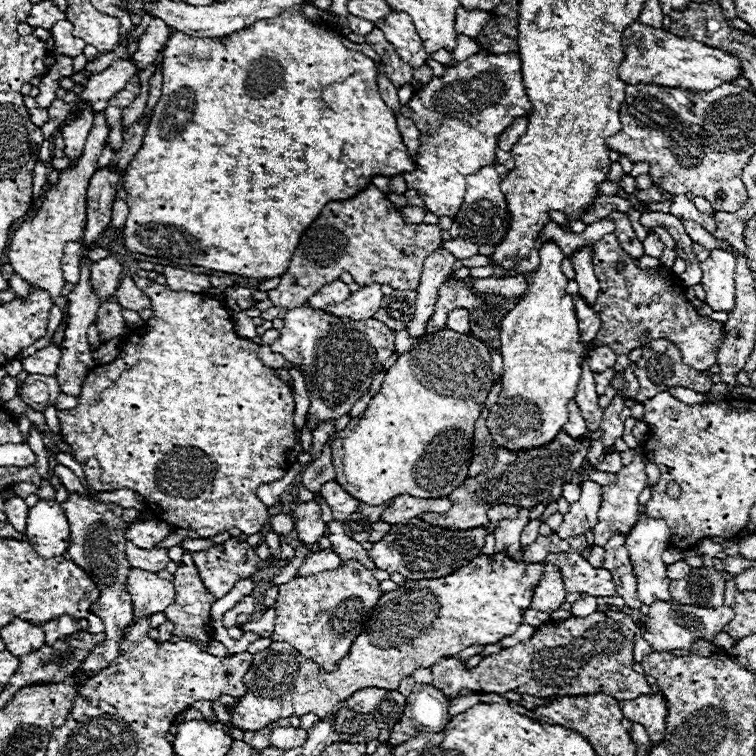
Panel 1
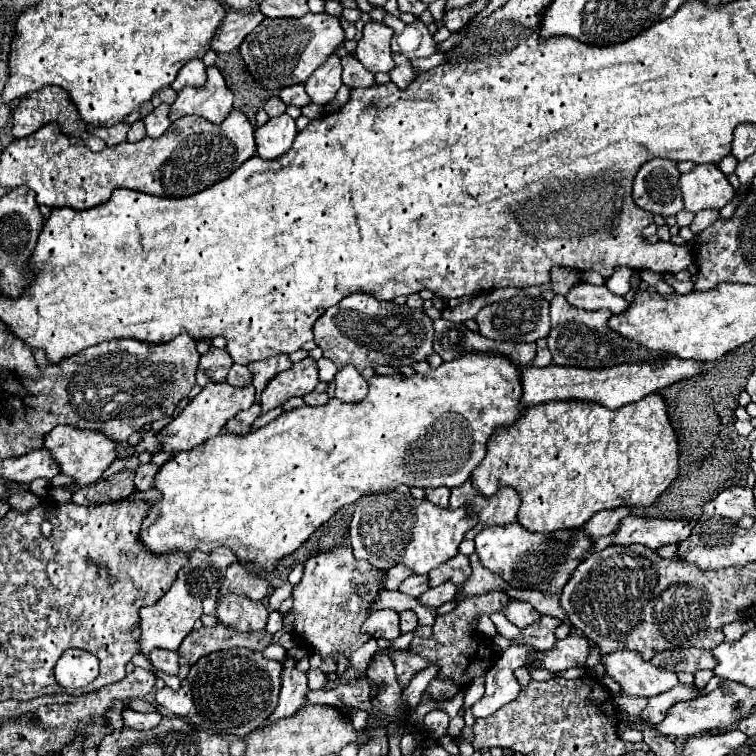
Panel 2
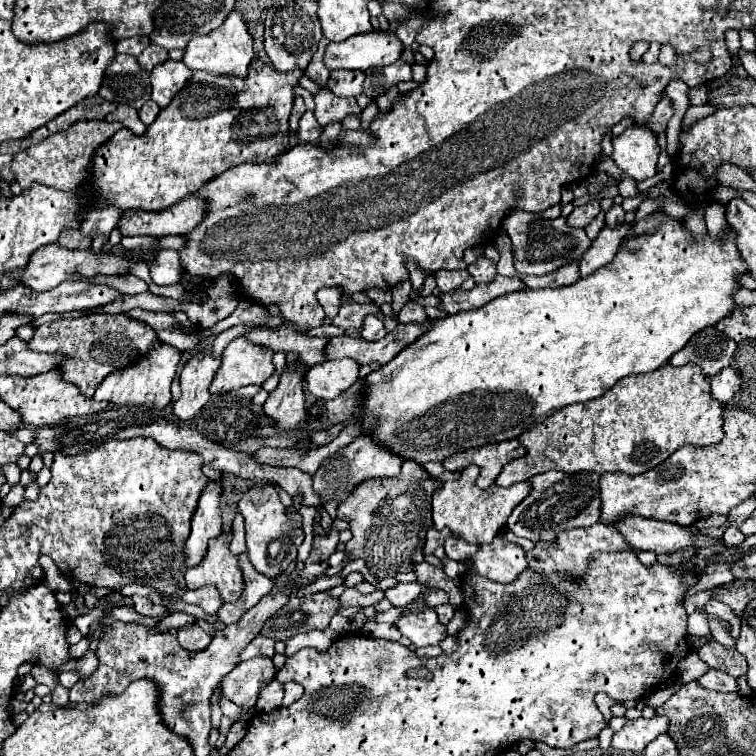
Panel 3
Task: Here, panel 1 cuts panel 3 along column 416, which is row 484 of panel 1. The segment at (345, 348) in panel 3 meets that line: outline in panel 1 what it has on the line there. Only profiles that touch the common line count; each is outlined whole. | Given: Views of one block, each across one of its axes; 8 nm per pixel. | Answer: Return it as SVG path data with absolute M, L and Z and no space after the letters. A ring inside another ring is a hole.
M334 480L326 482L322 488L320 488L320 494L322 498L326 500L326 504L332 508L332 514L334 514L334 520L340 520L340 522L346 522L348 516L352 512L356 512L358 508L358 500L352 498L348 492L342 490L340 484L336 484Z

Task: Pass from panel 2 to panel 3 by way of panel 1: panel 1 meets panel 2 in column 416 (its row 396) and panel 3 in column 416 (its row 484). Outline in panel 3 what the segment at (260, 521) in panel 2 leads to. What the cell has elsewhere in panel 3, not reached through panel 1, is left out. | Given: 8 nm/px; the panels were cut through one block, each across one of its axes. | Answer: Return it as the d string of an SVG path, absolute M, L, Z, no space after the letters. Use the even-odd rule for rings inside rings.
M654 212L654 214L638 220L638 224L632 228L626 244L618 250L614 260L610 264L598 268L590 276L580 278L578 282L574 282L570 286L542 288L542 290L530 290L530 288L518 290L518 292L494 298L484 308L460 312L460 314L448 316L444 320L438 320L434 324L434 328L430 332L426 332L426 336L418 338L414 344L404 348L392 362L384 364L380 370L366 376L366 384L370 384L370 388L366 388L366 416L358 422L374 438L378 438L380 444L384 444L392 452L404 456L406 460L408 458L418 460L420 464L442 462L446 456L452 456L454 452L462 452L466 448L480 448L484 444L518 438L522 432L534 428L536 424L540 424L542 420L546 420L548 416L558 412L560 408L564 408L568 404L576 404L576 402L588 402L588 400L602 396L624 376L646 374L646 372L654 372L660 366L664 366L682 346L686 346L686 342L696 332L700 332L702 328L708 328L708 326L716 326L722 318L726 318L734 312L736 302L732 300L732 294L736 294L742 288L742 284L738 282L738 278L742 274L748 274L748 266L740 256L740 250L736 246L736 232L732 228L728 228L724 238L720 238L720 240L712 238L708 232L702 234L698 240L694 240L690 230L684 224L684 218L670 218L670 216L662 216L660 212Z

